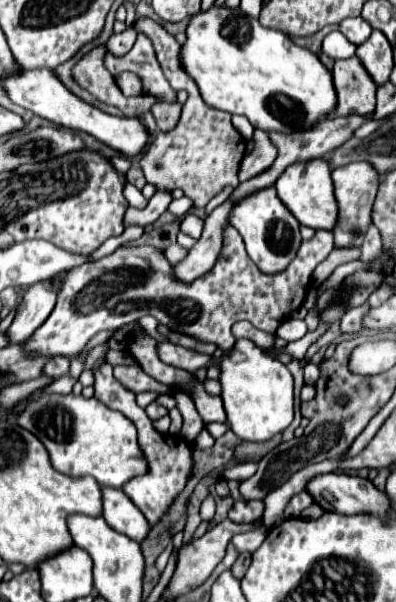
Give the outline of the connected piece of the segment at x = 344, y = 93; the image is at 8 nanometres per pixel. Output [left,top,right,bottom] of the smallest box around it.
[331,55,377,117]

